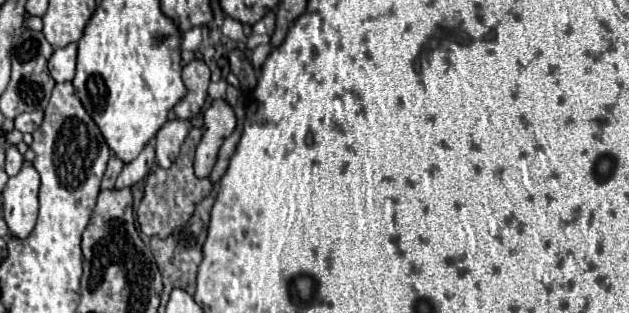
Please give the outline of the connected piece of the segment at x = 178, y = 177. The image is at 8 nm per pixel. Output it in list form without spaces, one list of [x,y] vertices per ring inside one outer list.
[[[195,127],[189,131],[183,147],[181,147],[181,153],[179,157],[175,159],[173,167],[171,169],[157,169],[153,171],[149,177],[147,177],[147,185],[145,185],[145,197],[137,209],[137,221],[139,221],[139,227],[141,231],[147,235],[147,237],[169,237],[175,229],[181,229],[187,225],[187,221],[191,219],[193,211],[195,211],[195,205],[205,199],[213,185],[209,179],[197,179],[193,175],[193,157],[195,157],[195,149],[199,145],[203,137],[203,127]]]

